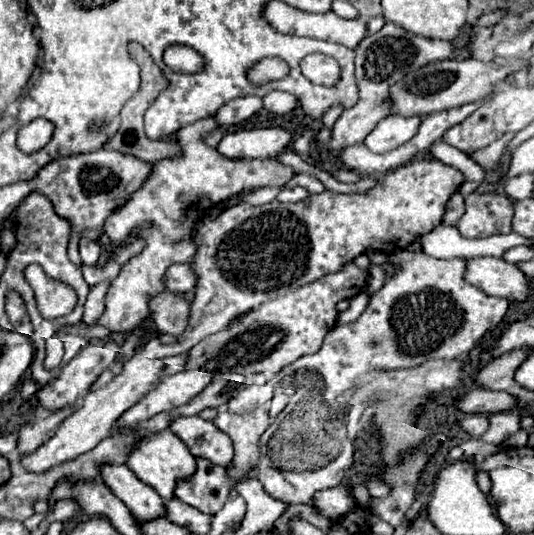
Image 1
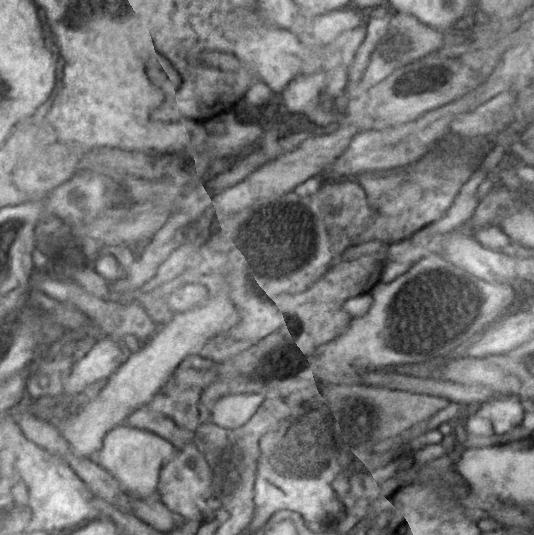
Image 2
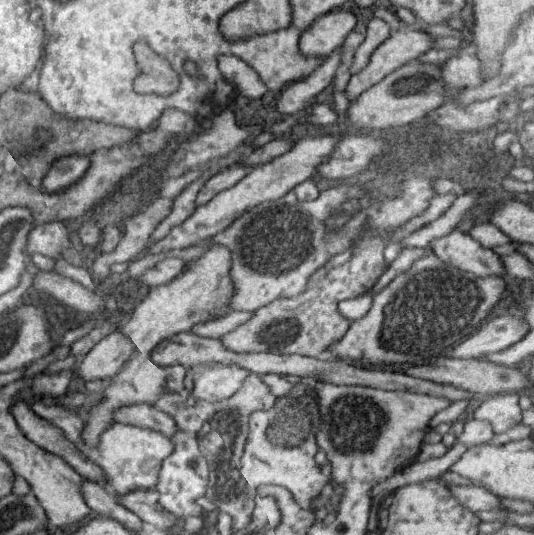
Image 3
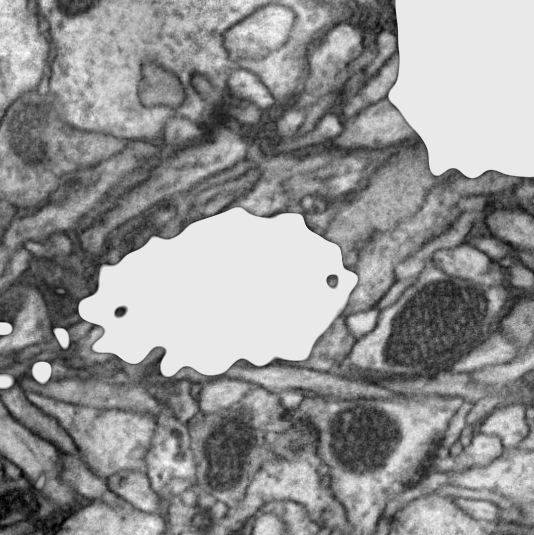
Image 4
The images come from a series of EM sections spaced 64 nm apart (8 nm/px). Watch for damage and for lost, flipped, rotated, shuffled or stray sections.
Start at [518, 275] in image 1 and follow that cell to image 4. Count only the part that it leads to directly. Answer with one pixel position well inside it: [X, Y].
[463, 261]

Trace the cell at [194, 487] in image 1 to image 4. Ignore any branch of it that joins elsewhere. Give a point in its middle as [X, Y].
[170, 457]

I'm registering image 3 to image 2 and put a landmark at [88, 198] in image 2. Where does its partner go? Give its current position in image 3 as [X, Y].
[73, 172]

